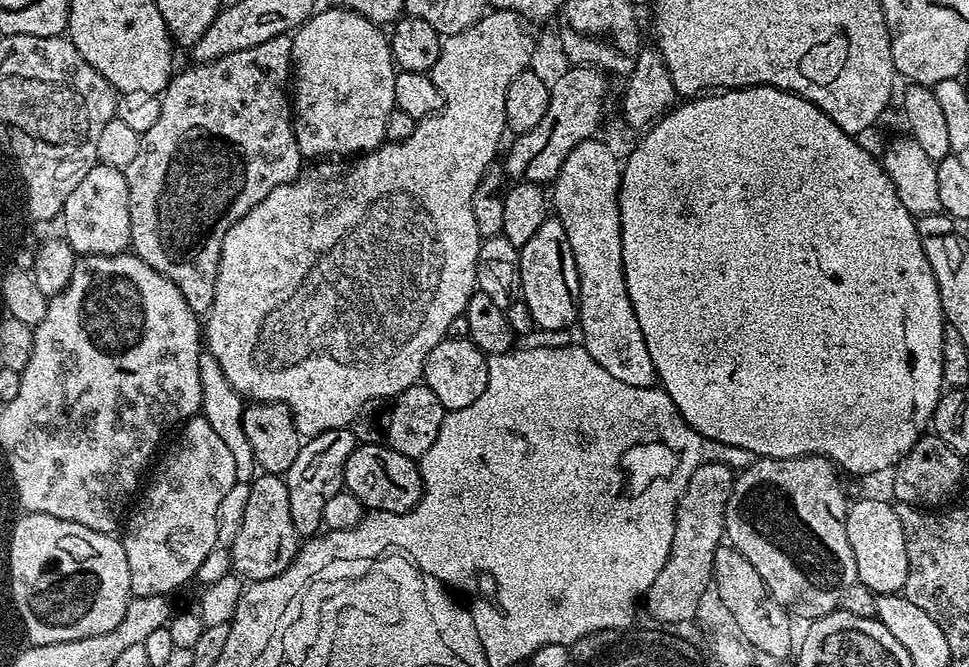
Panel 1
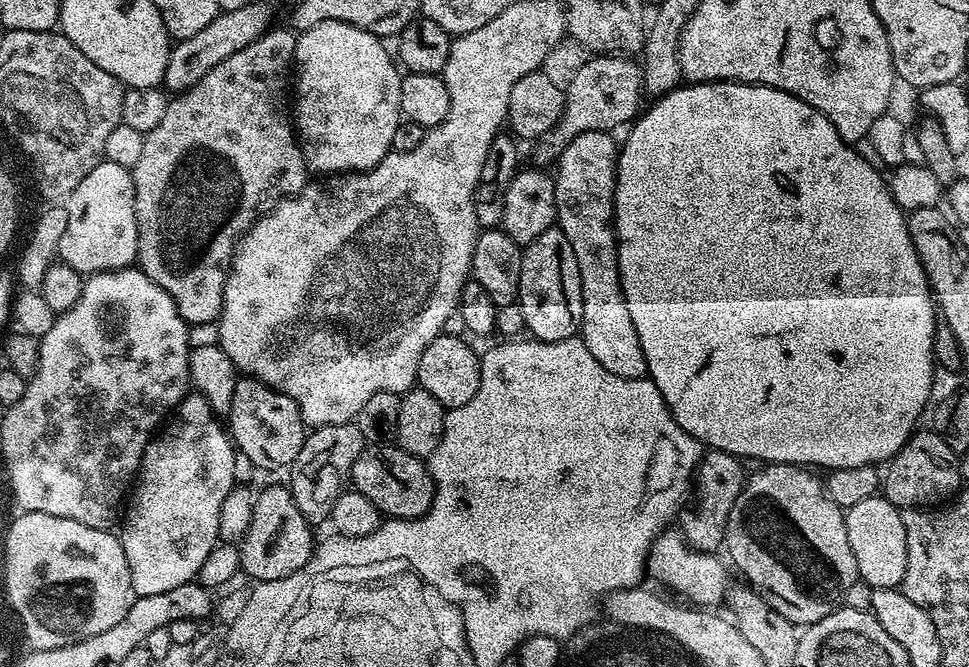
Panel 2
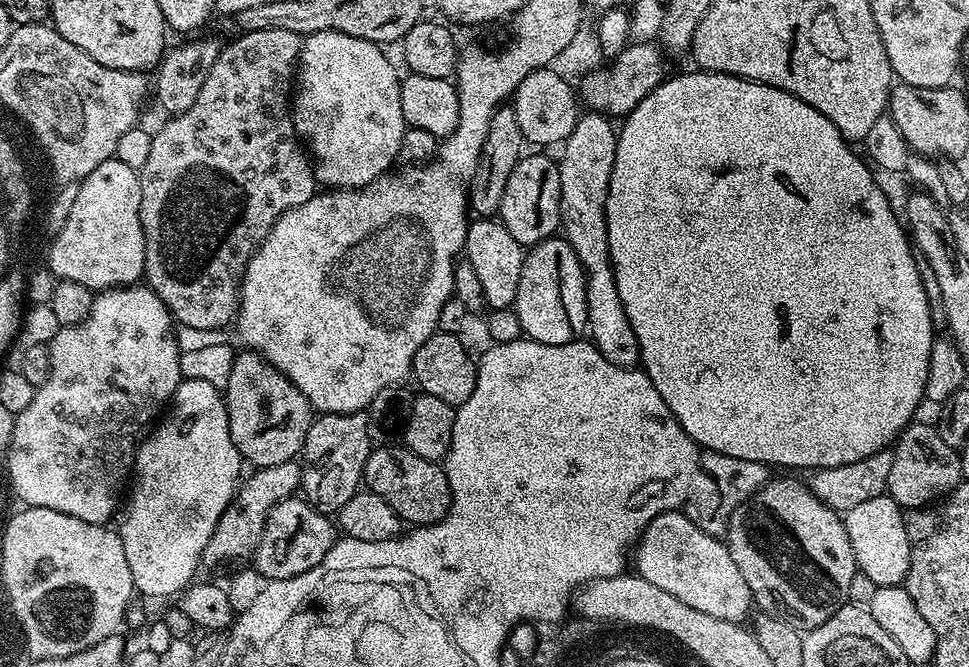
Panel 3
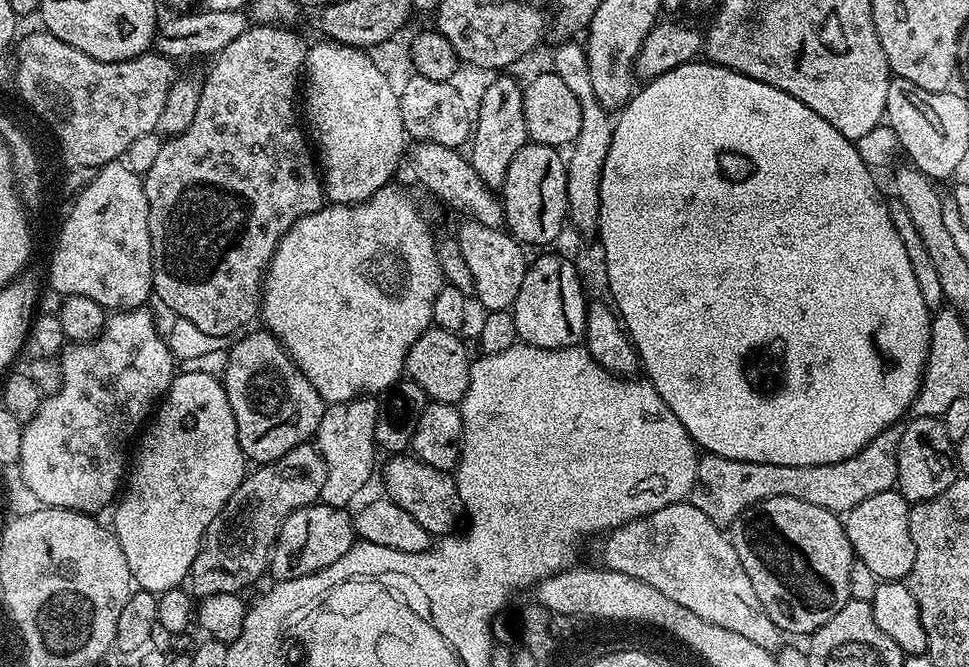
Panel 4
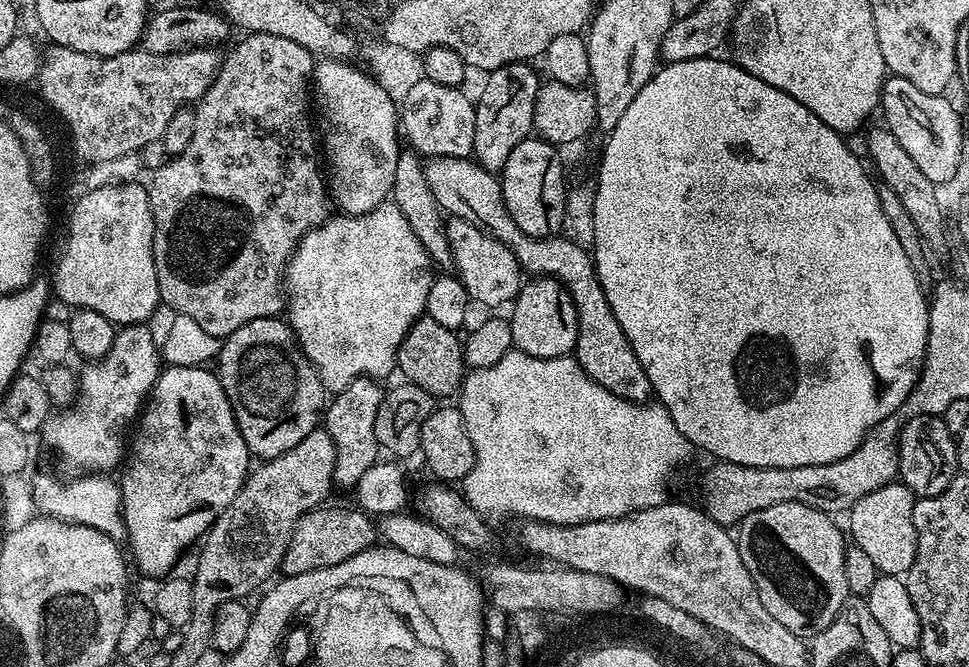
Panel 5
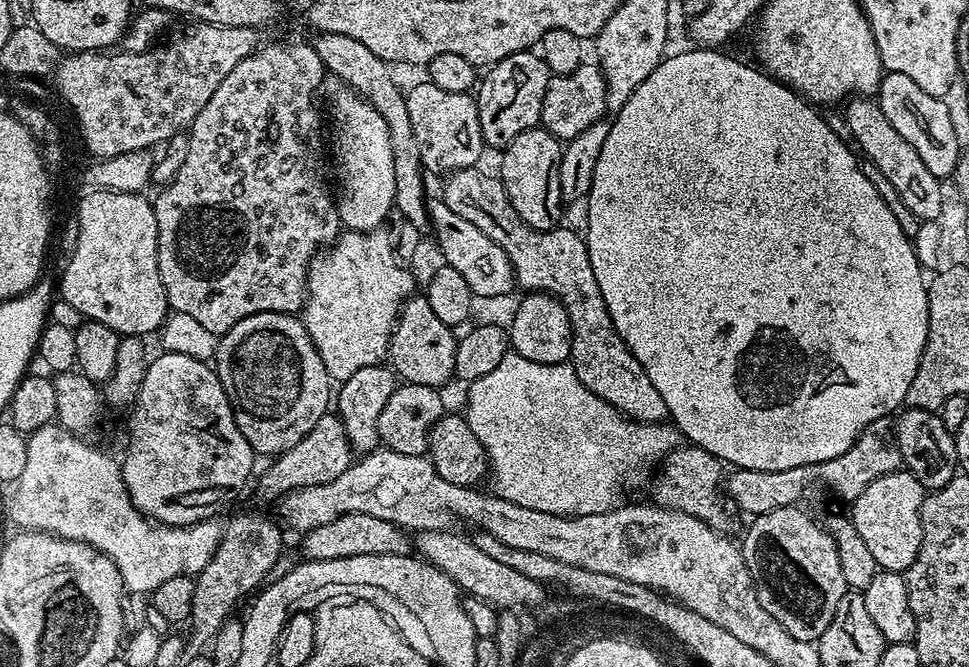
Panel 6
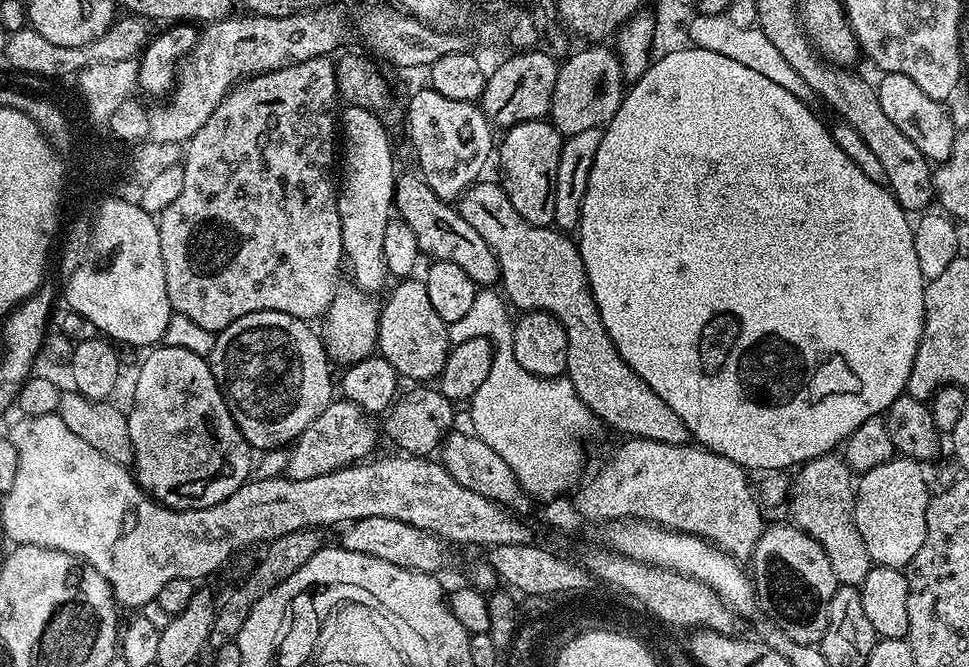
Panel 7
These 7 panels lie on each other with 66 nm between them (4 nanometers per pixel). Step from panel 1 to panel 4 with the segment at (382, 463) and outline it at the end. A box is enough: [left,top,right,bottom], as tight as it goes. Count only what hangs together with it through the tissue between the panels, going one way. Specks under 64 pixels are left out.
[382,454,465,537]

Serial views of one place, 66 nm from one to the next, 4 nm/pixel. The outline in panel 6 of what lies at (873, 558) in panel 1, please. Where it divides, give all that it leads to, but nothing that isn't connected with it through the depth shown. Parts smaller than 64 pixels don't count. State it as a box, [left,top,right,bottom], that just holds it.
[850,470,926,573]

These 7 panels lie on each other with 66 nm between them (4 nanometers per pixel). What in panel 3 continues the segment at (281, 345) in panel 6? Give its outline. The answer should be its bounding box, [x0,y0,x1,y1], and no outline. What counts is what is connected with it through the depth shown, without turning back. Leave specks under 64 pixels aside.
[222,350,314,469]

